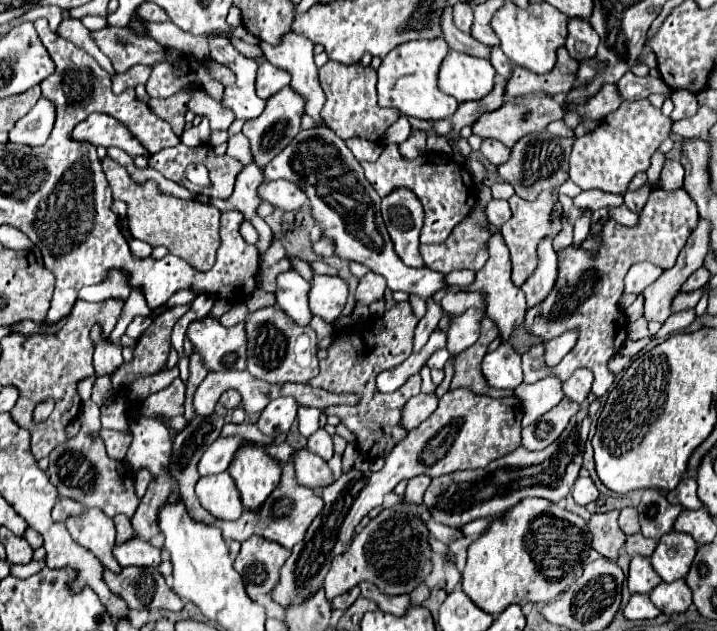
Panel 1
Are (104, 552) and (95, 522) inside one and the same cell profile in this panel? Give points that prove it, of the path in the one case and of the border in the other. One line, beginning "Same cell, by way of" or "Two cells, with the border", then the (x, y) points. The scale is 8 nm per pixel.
Same cell, by way of (95, 537)

